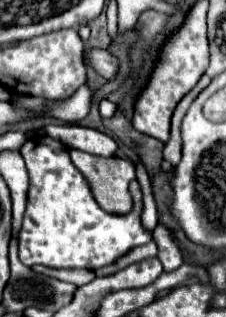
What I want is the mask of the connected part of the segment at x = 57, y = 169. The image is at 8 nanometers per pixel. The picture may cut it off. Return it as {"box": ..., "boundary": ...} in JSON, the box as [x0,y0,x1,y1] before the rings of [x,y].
{"box":[20,135,149,271],"boundary":[[[34,135],[22,145],[20,155],[26,161],[30,177],[28,207],[20,231],[20,261],[24,265],[54,269],[84,267],[94,271],[112,265],[130,249],[149,242],[147,233],[143,233],[142,191],[138,181],[130,183],[134,209],[127,214],[106,213],[92,199],[88,179],[68,159],[68,149],[60,141],[48,135]]]}

